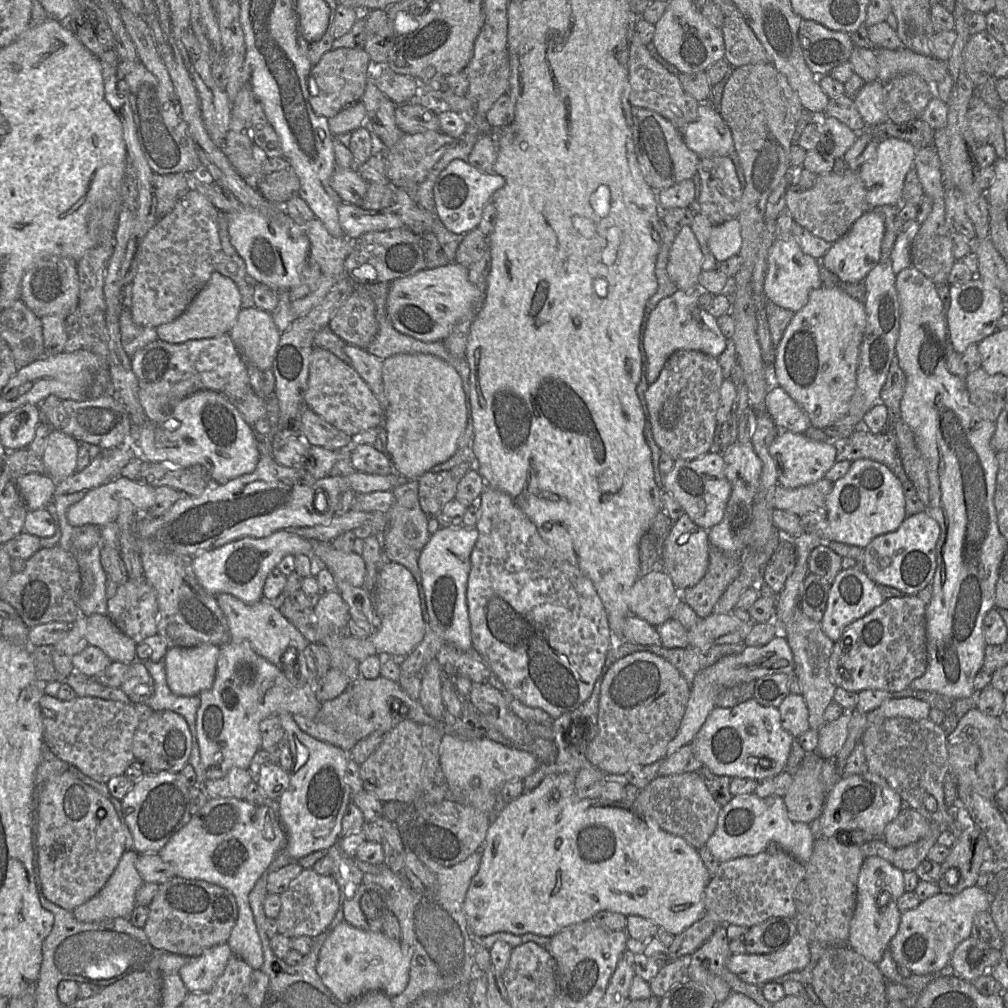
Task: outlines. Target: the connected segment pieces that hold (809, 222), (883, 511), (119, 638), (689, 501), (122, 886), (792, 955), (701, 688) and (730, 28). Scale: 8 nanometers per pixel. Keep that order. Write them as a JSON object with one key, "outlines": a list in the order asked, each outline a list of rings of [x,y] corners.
{"outlines":[[[[845,169],[843,172],[828,172],[817,175],[814,186],[802,190],[791,184],[785,195],[786,209],[794,221],[814,236],[828,243],[842,238],[854,222],[872,207],[866,201],[866,189],[858,170]]],[[[869,459],[851,462],[847,473],[834,482],[825,504],[828,519],[826,529],[791,539],[795,546],[797,564],[808,563],[814,548],[827,546],[831,541],[864,548],[875,537],[896,530],[906,518],[899,480],[885,465]]],[[[108,615],[80,616],[73,624],[81,629],[88,644],[101,649],[112,662],[131,664],[137,659],[137,644]]],[[[707,452],[691,461],[676,460],[672,470],[662,476],[664,492],[669,493],[697,526],[710,530],[722,521],[731,494],[731,484],[725,476],[721,454]]],[[[125,851],[104,887],[72,912],[78,921],[91,923],[110,918],[129,918],[136,907],[135,896],[143,879],[136,869],[136,851]]],[[[796,933],[781,950],[768,954],[733,954],[726,966],[741,981],[763,986],[789,972],[804,969],[809,961],[809,942]]],[[[776,635],[764,646],[746,647],[742,653],[725,656],[712,666],[699,671],[693,680],[690,697],[679,730],[668,744],[664,757],[671,756],[680,748],[692,742],[710,713],[716,707],[717,696],[723,689],[743,682],[756,681],[766,675],[776,673],[794,674],[794,670],[794,657],[786,637]]],[[[741,14],[725,16],[721,32],[725,46],[724,59],[733,68],[769,62],[765,48]]]]}

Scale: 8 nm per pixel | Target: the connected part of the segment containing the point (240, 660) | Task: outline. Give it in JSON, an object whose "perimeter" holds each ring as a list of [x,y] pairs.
{"perimeter":[[[231,640],[220,645],[212,687],[198,696],[200,706],[196,714],[197,741],[201,765],[206,779],[209,780],[222,778],[233,768],[249,770],[253,756],[261,749],[259,725],[264,719],[287,713],[314,720],[322,706],[315,697],[314,687],[292,685],[276,666],[258,655],[248,644],[235,643]]]}

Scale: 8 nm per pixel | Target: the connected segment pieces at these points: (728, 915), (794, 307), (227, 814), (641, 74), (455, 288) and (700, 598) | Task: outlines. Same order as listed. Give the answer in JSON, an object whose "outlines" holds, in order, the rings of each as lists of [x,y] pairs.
{"outlines":[[[[763,851],[754,856],[742,856],[720,863],[711,877],[704,893],[705,913],[720,926],[730,924],[752,927],[771,917],[795,918],[797,915],[793,893],[797,884],[805,878],[805,864],[796,860],[786,851],[770,854]]],[[[795,237],[775,239],[768,251],[764,294],[768,301],[794,313],[807,303],[812,290],[822,286],[817,260],[802,252]]],[[[208,798],[201,810],[158,852],[162,861],[175,867],[176,876],[203,880],[226,888],[234,895],[238,918],[227,943],[233,955],[243,959],[253,970],[261,969],[264,959],[249,894],[283,846],[286,846],[285,834],[269,806],[253,805],[236,798]]],[[[636,34],[630,42],[629,83],[630,104],[652,110],[669,120],[680,132],[697,117],[699,102],[683,89],[679,78],[665,69],[642,44]]],[[[452,262],[424,269],[393,281],[387,298],[387,312],[395,329],[424,342],[443,341],[468,312],[478,309],[484,294],[469,280],[469,268]]],[[[710,546],[709,566],[705,575],[695,586],[680,591],[681,600],[701,619],[712,615],[718,599],[739,576],[741,569],[742,554],[725,554]]]]}

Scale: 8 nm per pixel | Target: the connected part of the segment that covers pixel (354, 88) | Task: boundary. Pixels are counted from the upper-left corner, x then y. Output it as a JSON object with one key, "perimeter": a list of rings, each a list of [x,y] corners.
{"perimeter":[[[339,48],[326,52],[315,64],[307,79],[309,103],[313,111],[327,119],[362,99],[372,70],[377,66],[363,48]]]}

